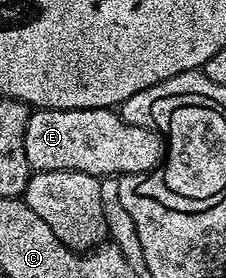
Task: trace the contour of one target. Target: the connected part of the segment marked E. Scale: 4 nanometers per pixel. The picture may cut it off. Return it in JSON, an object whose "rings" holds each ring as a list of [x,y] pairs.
{"rings":[[[112,108],[31,111],[24,130],[24,154],[34,172],[72,170],[99,178],[153,172],[164,159],[164,141],[152,128],[132,126]]]}

